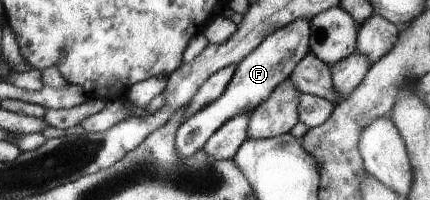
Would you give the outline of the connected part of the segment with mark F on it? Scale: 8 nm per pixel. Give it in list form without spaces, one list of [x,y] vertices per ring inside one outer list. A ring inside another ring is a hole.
[[[296,17],[288,25],[284,24],[274,33],[267,35],[239,64],[232,81],[228,83],[226,91],[208,103],[204,109],[196,111],[184,120],[176,130],[176,155],[180,161],[188,159],[192,153],[202,149],[208,138],[228,119],[238,113],[248,113],[256,109],[270,97],[270,93],[281,85],[294,71],[294,66],[302,57],[310,53],[310,19]]]

